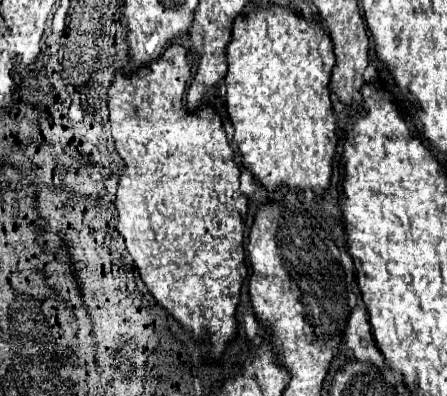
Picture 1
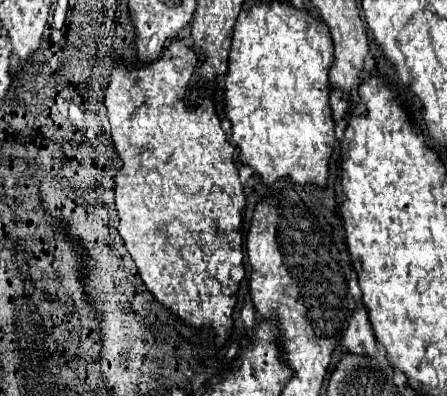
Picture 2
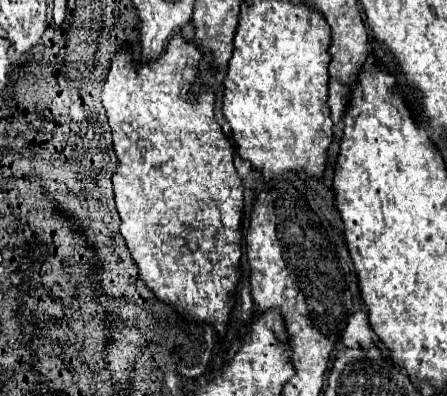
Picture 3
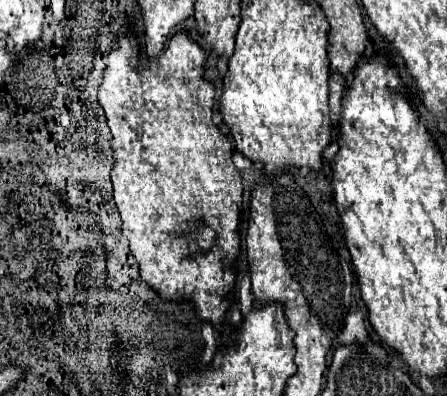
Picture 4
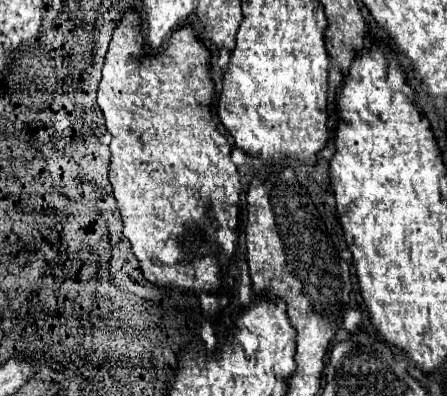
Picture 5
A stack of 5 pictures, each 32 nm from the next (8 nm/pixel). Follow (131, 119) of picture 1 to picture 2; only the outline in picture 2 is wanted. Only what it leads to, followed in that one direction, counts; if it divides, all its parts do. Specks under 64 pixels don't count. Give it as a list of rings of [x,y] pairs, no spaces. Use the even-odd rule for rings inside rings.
[[[178,38],[152,64],[126,66],[118,60],[104,90],[104,106],[112,126],[114,150],[122,160],[122,168],[114,178],[116,210],[120,214],[118,232],[138,266],[140,278],[160,304],[194,328],[212,330],[216,344],[222,344],[232,330],[232,310],[244,278],[242,216],[246,202],[234,166],[234,148],[220,126],[212,94],[198,96],[196,104],[190,106],[190,82],[196,64],[198,54],[194,48]]]

